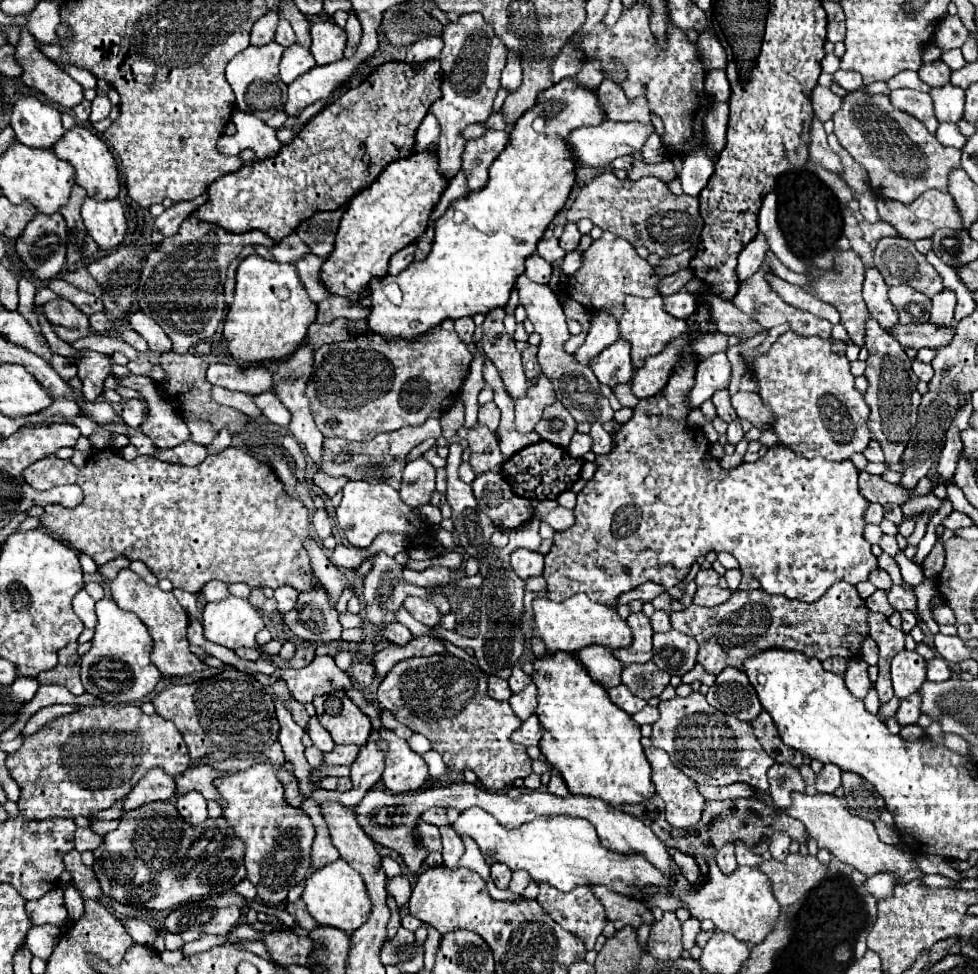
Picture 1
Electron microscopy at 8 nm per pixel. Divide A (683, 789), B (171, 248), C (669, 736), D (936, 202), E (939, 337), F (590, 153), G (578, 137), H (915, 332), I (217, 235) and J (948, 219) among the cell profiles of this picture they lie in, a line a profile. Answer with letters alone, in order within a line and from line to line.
A
B I
C
D J
E H
F G

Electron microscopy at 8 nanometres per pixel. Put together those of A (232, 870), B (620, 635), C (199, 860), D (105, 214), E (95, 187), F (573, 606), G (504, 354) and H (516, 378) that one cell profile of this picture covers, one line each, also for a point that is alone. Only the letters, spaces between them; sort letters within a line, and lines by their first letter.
A C
B F
D
E
G H

